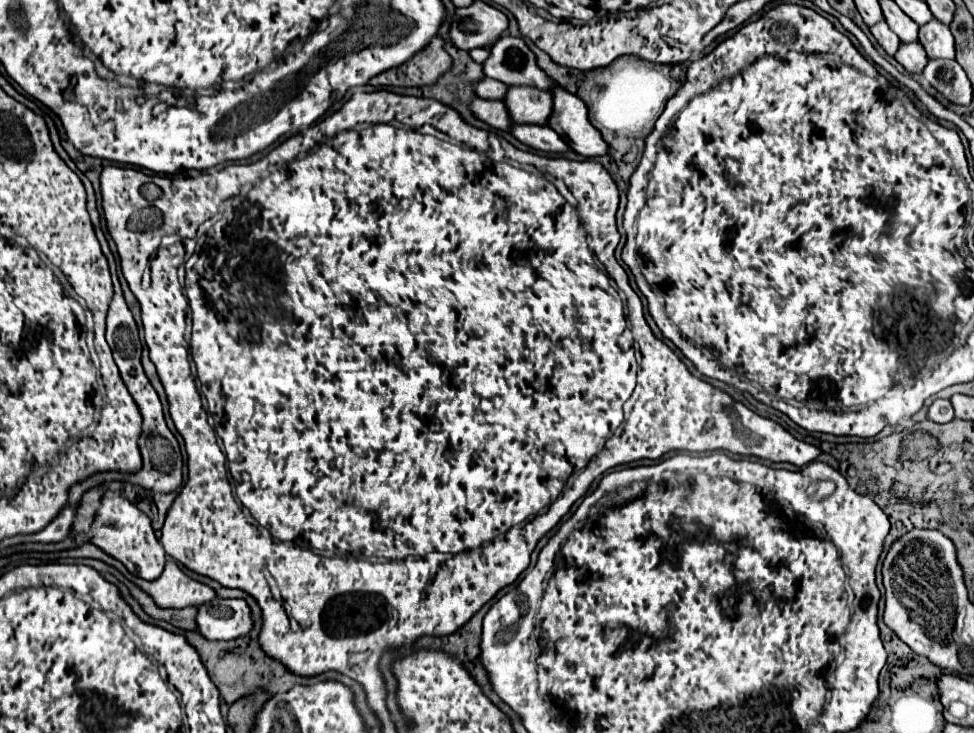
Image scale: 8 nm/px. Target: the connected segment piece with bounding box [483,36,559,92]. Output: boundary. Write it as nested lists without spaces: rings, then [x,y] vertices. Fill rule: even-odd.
[[[503,36],[495,42],[491,56],[483,62],[483,72],[487,78],[495,78],[509,86],[533,86],[545,92],[553,92],[553,88],[559,86],[537,68],[537,58],[525,40],[513,36]]]

